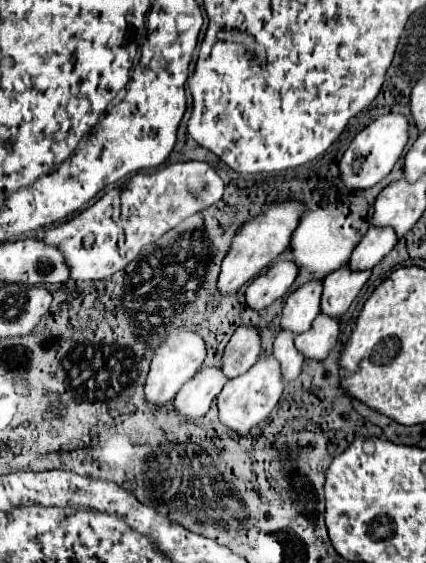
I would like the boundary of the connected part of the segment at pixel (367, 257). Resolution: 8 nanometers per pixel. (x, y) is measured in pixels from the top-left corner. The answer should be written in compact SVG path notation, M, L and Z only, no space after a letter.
M370 226L366 236L352 252L348 266L358 272L372 270L396 246L396 242L398 242L398 236L392 234L392 230L376 230L374 226Z

